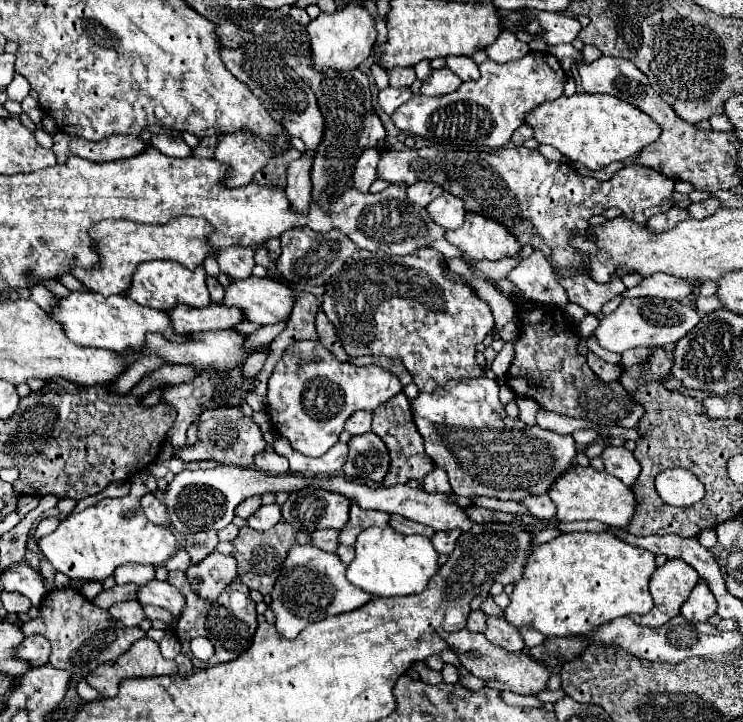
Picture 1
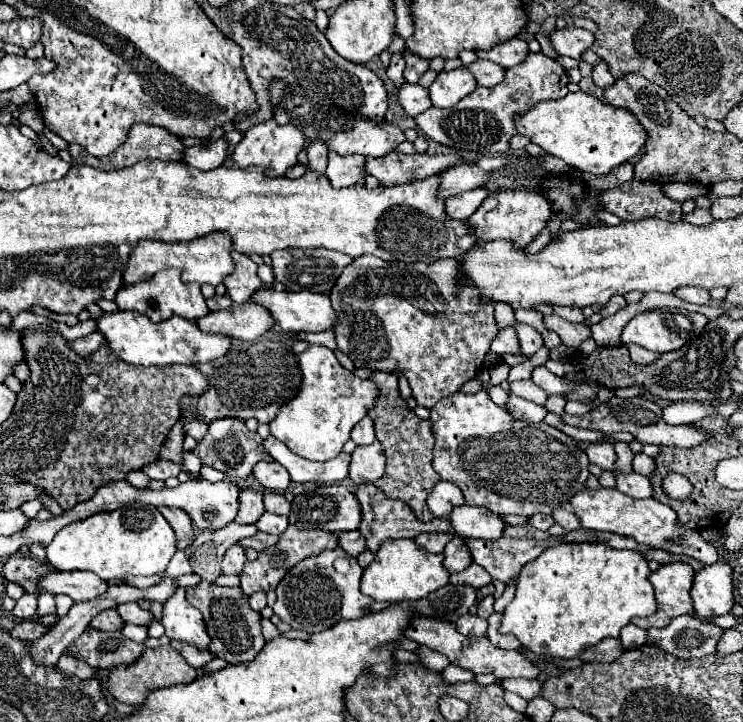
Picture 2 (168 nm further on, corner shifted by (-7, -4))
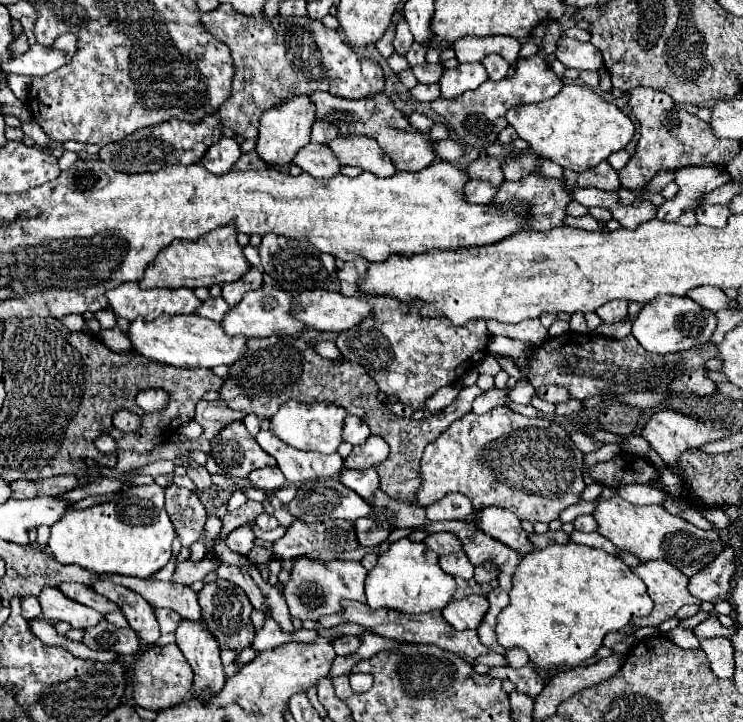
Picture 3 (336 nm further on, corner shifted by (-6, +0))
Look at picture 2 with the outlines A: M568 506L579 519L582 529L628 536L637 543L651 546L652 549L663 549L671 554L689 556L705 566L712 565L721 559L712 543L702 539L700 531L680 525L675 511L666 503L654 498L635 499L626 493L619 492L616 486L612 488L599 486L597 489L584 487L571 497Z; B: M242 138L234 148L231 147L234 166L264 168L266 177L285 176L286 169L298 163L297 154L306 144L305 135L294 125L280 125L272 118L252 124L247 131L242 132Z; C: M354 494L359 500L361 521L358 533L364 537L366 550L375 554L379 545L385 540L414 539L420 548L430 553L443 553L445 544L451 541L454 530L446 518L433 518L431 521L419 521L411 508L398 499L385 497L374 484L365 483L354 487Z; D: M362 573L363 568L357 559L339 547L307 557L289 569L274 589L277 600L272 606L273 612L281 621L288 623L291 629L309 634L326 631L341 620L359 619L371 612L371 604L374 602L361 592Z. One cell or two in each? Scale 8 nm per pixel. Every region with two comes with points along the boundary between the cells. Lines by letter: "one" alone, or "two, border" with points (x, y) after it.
A: one
B: one
C: two, border (453, 534), (442, 531), (425, 531), (420, 532), (414, 538)
D: one

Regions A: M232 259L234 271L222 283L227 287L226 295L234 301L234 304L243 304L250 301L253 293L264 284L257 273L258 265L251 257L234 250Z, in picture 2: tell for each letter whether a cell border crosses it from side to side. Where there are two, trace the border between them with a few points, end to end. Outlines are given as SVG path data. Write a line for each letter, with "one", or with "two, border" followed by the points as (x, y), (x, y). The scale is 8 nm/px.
A: one

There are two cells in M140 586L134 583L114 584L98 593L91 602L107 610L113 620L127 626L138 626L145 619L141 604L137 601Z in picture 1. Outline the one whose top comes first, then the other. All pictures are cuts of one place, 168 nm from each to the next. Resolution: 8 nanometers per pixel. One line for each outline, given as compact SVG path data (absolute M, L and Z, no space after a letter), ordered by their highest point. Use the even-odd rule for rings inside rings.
M125 583L124 585L114 584L111 588L98 593L91 602L96 607L108 610L112 605L137 600L137 593L140 586L134 583Z
M126 601L112 605L107 610L113 620L127 626L138 626L145 619L139 601Z

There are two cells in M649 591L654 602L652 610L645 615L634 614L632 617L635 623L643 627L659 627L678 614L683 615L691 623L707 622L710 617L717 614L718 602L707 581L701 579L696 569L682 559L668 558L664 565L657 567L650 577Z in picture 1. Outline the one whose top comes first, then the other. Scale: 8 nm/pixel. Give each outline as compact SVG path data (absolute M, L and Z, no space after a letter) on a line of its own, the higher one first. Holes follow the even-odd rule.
M668 558L668 561L661 567L657 567L652 577L650 577L649 591L654 602L652 610L645 615L634 614L632 620L643 627L659 627L659 625L671 621L673 617L681 614L682 605L698 580L700 580L700 576L696 569L690 567L688 563L679 558Z
M705 579L698 580L681 608L681 615L691 623L707 622L717 614L718 602Z

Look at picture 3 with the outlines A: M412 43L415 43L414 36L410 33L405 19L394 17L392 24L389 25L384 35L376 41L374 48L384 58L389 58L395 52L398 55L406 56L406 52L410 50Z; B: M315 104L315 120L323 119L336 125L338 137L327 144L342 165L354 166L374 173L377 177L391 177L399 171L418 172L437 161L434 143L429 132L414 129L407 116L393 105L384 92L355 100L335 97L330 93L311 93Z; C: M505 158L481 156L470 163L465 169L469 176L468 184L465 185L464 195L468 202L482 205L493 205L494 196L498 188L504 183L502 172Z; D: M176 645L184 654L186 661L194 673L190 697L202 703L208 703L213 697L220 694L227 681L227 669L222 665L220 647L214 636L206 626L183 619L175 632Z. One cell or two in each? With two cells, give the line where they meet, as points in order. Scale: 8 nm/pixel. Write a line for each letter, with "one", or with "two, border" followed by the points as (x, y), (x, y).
A: two, border (398, 18), (394, 24), (392, 41), (392, 47), (395, 51)
B: two, border (339, 134), (371, 136), (391, 160), (396, 170)
C: two, border (469, 178), (474, 177), (488, 180), (497, 188)
D: one

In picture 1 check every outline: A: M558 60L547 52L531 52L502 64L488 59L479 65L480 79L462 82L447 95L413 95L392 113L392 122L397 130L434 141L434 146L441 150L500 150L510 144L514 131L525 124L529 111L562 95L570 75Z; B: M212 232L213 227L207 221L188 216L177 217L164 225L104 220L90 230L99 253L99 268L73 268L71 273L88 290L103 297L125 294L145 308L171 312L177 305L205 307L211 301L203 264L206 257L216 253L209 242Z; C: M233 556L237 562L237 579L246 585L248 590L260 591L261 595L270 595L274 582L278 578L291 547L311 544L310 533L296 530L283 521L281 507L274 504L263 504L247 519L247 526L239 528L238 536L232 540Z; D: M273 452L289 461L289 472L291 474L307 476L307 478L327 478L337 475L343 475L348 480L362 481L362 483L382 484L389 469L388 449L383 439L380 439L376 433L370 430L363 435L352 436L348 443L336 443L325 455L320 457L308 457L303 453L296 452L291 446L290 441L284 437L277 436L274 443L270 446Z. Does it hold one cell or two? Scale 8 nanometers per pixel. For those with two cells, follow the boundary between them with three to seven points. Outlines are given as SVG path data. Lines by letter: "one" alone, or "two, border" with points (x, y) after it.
A: one
B: two, border (202, 266), (190, 269), (174, 260), (146, 260), (133, 272), (131, 282), (125, 293)
C: two, border (282, 521), (276, 522), (266, 530), (256, 530), (249, 525), (247, 526)
D: two, border (347, 443), (348, 453), (342, 465), (342, 474)

